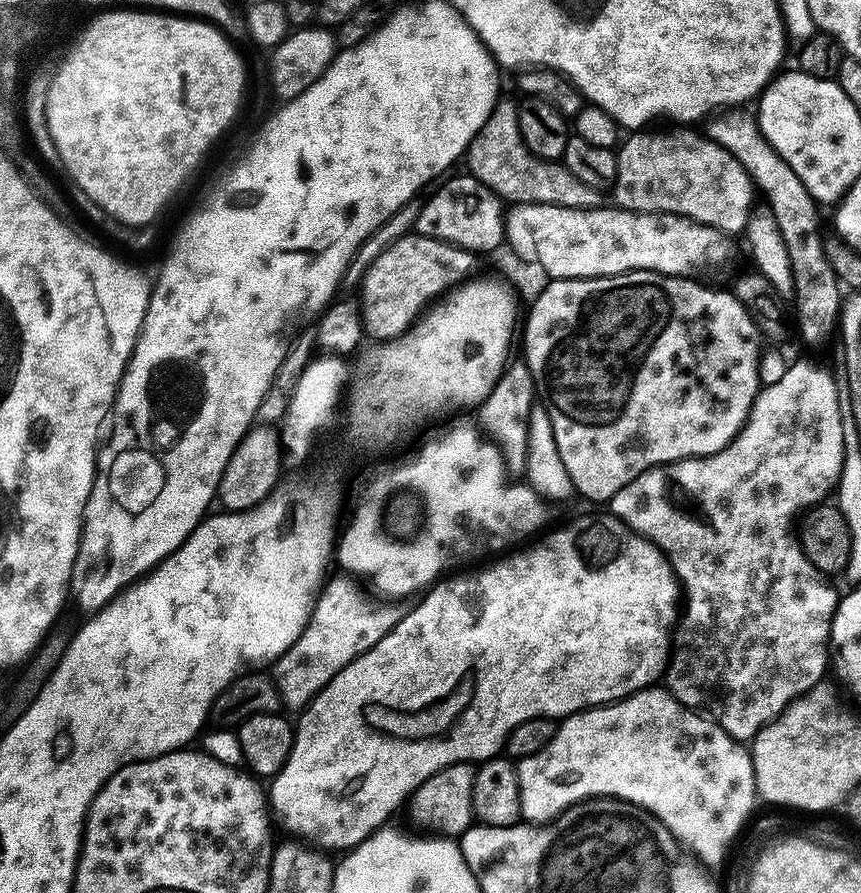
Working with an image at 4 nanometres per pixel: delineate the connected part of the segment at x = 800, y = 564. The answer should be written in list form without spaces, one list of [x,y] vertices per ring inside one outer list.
[[[793,359],[782,378],[778,378],[778,382],[761,387],[743,430],[725,448],[718,450],[718,454],[696,456],[693,460],[675,460],[673,464],[661,464],[658,468],[643,472],[634,482],[622,486],[622,490],[618,490],[618,494],[614,494],[610,501],[611,515],[628,525],[633,532],[645,536],[649,542],[659,546],[665,558],[672,563],[672,569],[676,571],[676,579],[682,589],[682,615],[674,628],[675,647],[671,649],[670,659],[666,665],[667,691],[686,707],[703,710],[737,742],[751,741],[752,737],[757,736],[771,720],[777,720],[795,700],[799,700],[811,691],[814,685],[821,683],[825,679],[824,671],[827,673],[830,668],[829,640],[832,635],[832,616],[836,613],[838,592],[828,585],[829,577],[819,572],[800,549],[800,541],[794,535],[794,521],[798,514],[827,501],[828,491],[831,493],[841,481],[844,466],[844,434],[841,415],[838,412],[837,381],[837,377],[832,377],[822,365],[815,364],[812,360]]]

